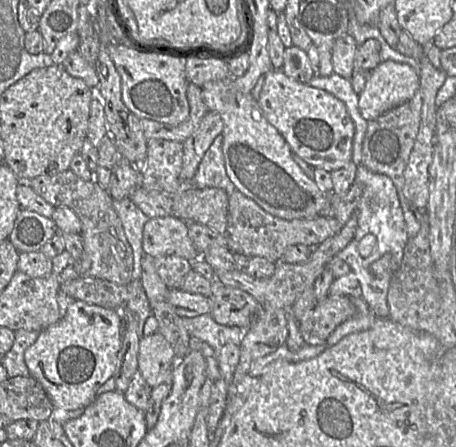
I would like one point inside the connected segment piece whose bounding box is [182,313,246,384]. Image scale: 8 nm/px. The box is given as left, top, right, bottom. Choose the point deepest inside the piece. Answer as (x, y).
(225, 340)

